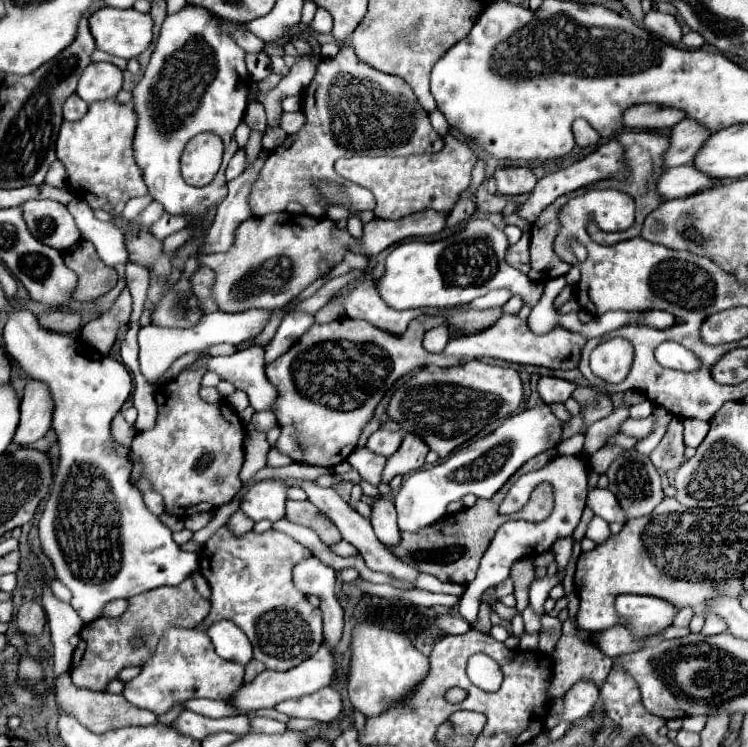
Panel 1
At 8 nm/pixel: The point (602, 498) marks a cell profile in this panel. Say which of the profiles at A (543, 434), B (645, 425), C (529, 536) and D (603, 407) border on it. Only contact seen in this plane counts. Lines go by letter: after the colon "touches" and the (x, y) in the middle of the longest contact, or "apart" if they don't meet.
A: apart
B: apart
C: touches (585, 500)
D: apart

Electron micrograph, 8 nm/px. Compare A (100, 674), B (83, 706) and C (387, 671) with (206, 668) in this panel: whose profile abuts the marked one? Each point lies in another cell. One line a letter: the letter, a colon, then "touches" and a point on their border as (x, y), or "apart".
A: touches (163, 633)
B: touches (139, 707)
C: apart

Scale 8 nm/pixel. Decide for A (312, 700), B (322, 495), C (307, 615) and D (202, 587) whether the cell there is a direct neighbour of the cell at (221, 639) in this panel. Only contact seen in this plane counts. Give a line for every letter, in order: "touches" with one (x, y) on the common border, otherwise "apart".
A: apart
B: apart
C: touches (239, 628)
D: apart

